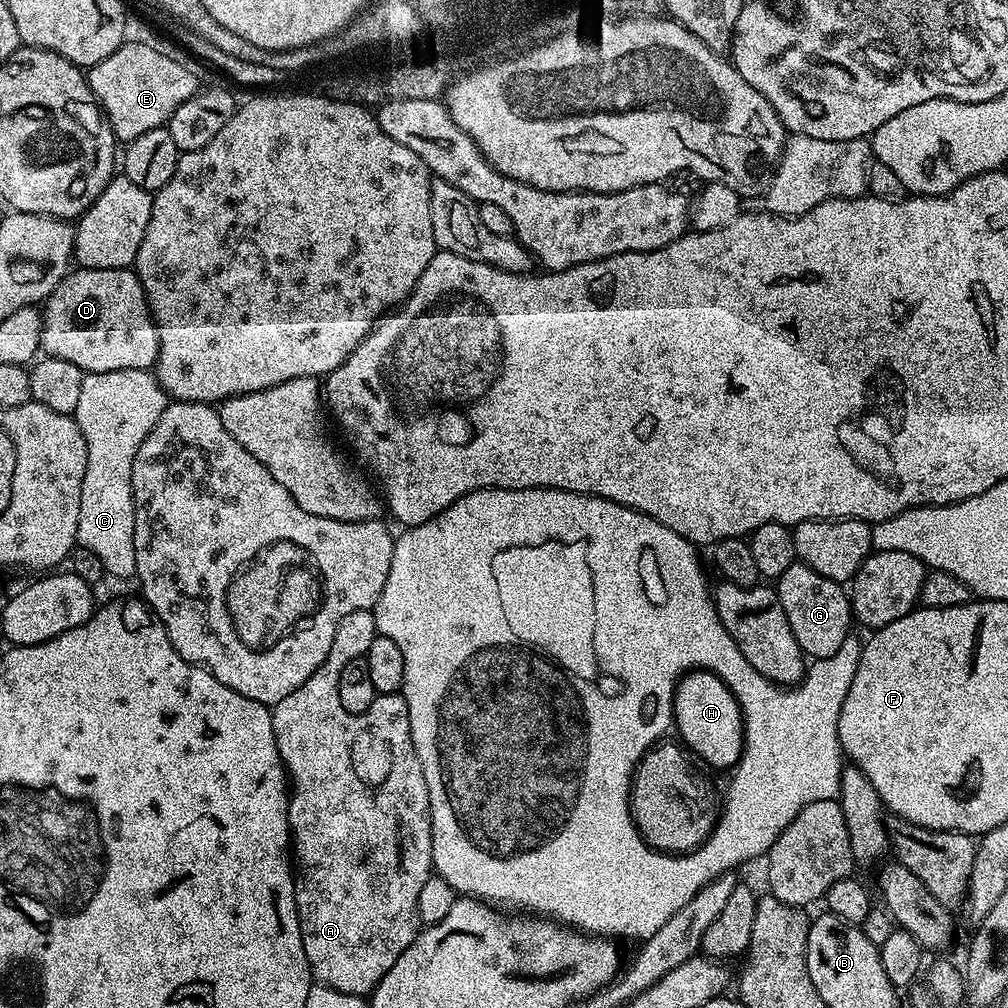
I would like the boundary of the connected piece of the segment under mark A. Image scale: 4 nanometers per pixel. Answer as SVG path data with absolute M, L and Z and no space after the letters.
M371 611L346 614L342 622L338 622L338 634L334 634L334 642L330 645L330 654L326 654L326 662L294 690L294 694L286 694L282 702L272 708L272 725L274 738L284 760L286 775L290 781L290 795L288 798L288 831L290 833L290 848L294 853L294 879L296 881L296 909L300 915L300 929L302 930L302 946L306 950L308 965L312 968L312 975L321 984L329 988L367 997L382 982L386 970L402 958L406 946L416 941L418 935L418 894L422 891L422 882L433 875L432 866L432 819L430 818L430 794L426 790L426 774L422 774L422 762L414 750L414 738L410 730L410 714L400 694L380 694L375 702L362 714L350 714L342 710L342 702L338 698L338 678L342 678L342 666L350 659L348 652L348 636L364 636L371 638L377 635L376 618Z

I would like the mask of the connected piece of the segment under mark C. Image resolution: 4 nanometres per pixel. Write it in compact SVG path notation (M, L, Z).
M146 368L89 372L82 382L74 419L86 438L86 478L82 478L82 506L78 510L76 542L102 562L109 577L130 581L135 577L134 458L138 446L146 442L150 430L154 430L169 403L170 397L165 394L163 386Z

